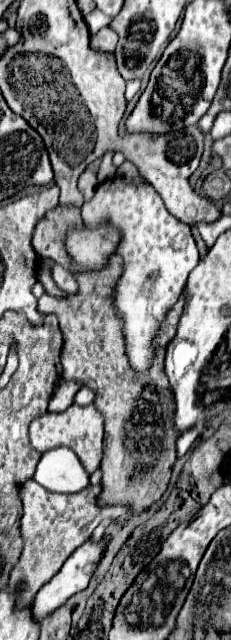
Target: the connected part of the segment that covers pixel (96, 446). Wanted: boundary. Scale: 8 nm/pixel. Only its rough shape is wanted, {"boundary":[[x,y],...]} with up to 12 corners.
{"boundary":[[72,405],[30,423],[38,453],[68,447],[94,473],[103,457],[104,419]]}

